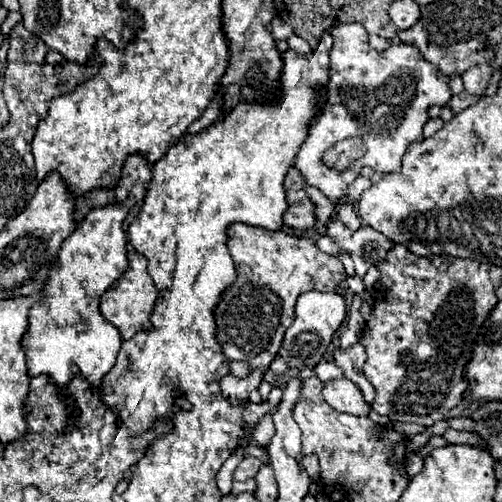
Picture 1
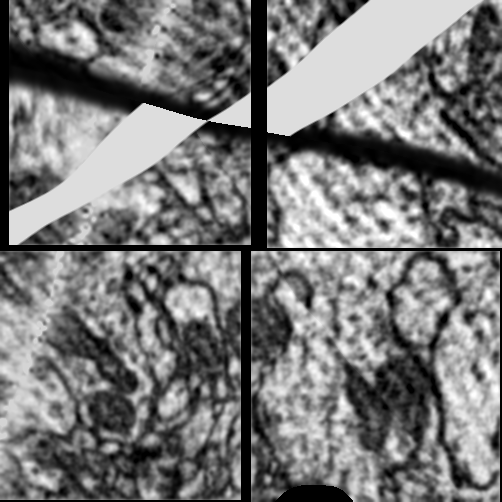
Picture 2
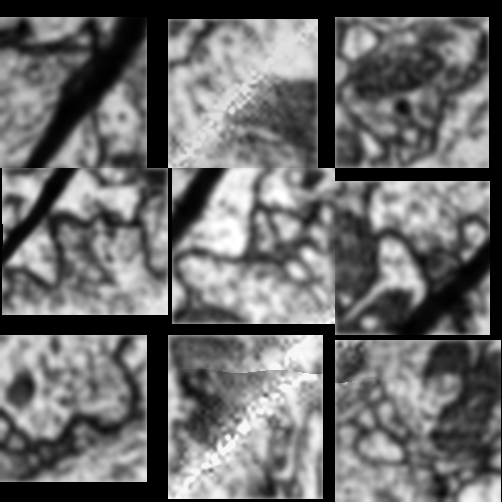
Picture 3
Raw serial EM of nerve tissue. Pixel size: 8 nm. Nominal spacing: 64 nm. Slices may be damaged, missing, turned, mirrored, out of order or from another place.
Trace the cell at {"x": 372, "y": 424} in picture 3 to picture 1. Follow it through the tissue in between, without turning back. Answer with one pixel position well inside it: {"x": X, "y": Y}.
{"x": 326, "y": 372}

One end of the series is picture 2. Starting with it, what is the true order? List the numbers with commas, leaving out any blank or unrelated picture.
2, 1, 3

